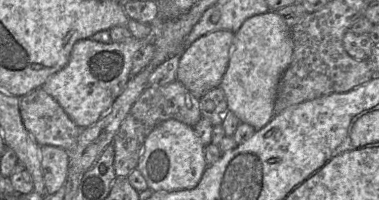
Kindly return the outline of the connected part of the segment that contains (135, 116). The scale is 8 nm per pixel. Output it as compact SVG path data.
M180 81L167 85L148 86L133 104L113 140L116 176L127 177L137 168L149 133L163 121L175 119L194 127L202 118L200 98L193 95Z

